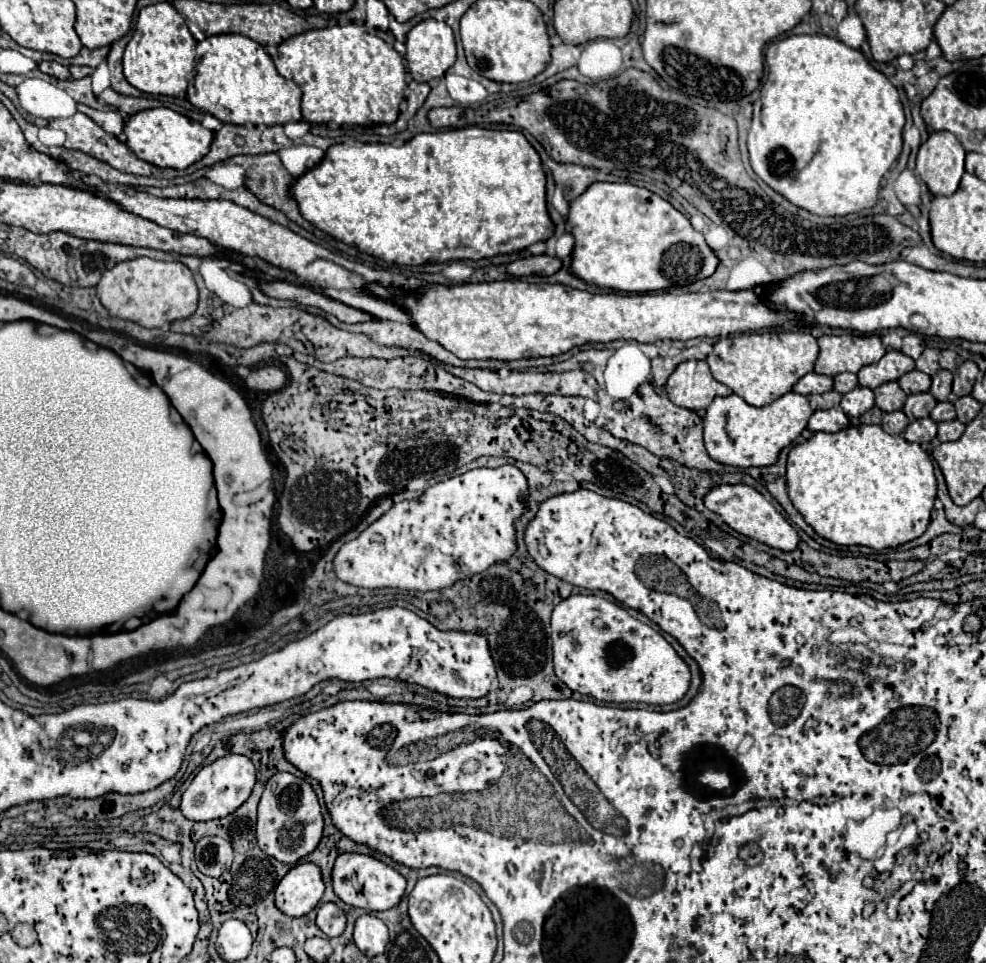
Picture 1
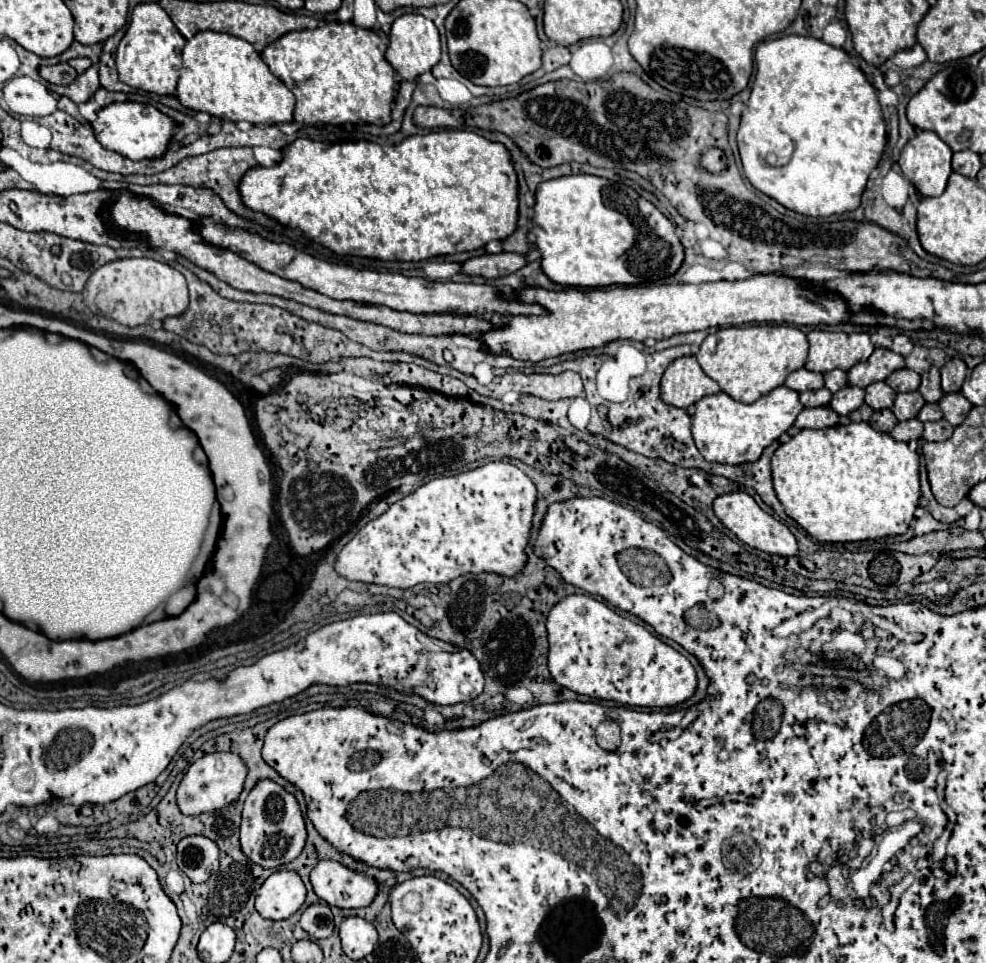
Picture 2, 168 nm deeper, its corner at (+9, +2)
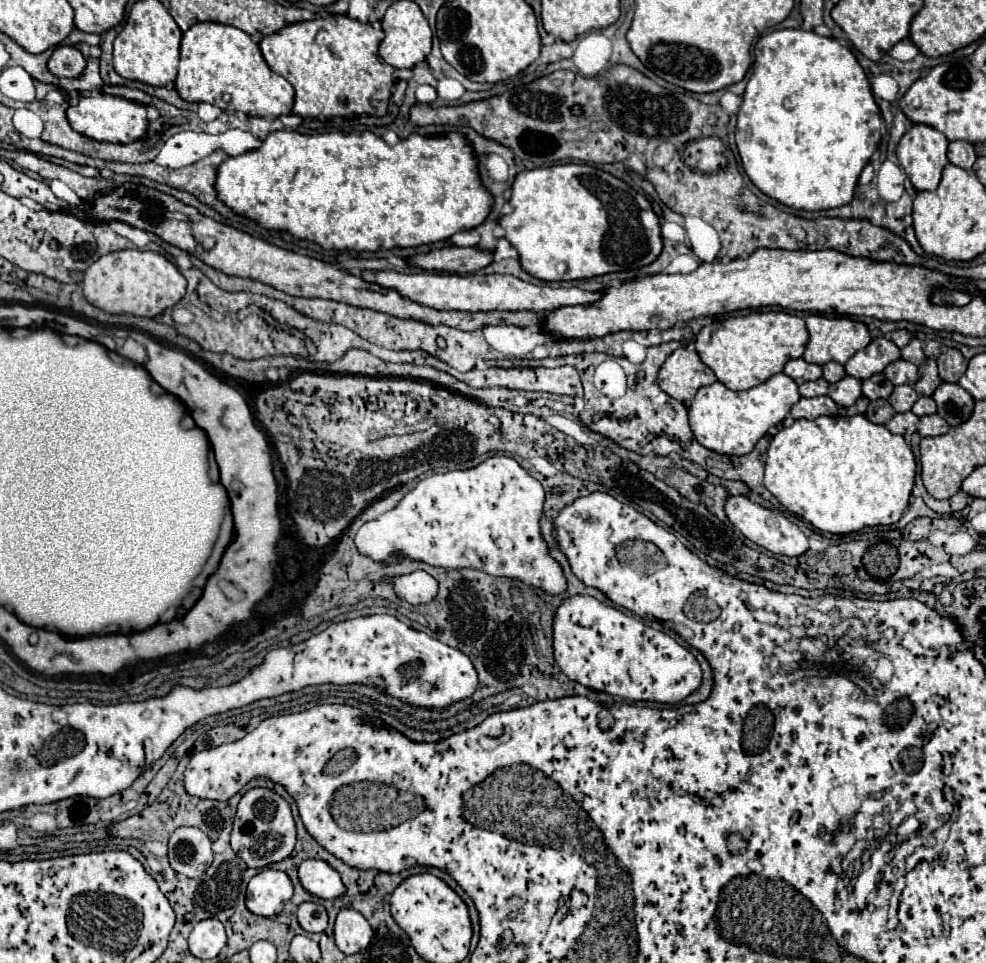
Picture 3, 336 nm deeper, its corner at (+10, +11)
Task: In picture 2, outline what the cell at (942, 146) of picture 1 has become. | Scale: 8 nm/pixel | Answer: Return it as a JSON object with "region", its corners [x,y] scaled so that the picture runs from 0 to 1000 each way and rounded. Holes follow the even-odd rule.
{"region":[[[932,136],[914,157],[914,163],[912,163],[912,171],[914,171],[914,178],[916,182],[930,194],[930,198],[936,202],[936,205],[950,205],[958,198],[960,194],[960,186],[965,182],[965,153],[946,136]]]}

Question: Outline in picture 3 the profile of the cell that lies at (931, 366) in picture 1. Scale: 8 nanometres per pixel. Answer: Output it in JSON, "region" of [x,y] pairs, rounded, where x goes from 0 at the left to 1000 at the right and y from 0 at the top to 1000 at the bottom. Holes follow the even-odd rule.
{"region":[[[929,351],[923,353],[923,357],[915,361],[915,372],[921,374],[921,376],[925,376],[925,378],[929,378],[929,380],[933,380],[937,376],[937,372],[939,372],[937,366],[935,366],[933,353],[929,353]]]}

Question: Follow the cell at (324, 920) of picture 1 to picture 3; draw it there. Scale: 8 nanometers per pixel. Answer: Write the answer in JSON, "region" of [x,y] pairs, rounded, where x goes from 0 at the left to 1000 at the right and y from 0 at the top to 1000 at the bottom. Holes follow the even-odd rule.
{"region":[[[323,937],[304,939],[300,945],[300,951],[302,951],[302,960],[314,970],[316,968],[329,968],[333,962],[333,949],[331,949],[329,941]]]}

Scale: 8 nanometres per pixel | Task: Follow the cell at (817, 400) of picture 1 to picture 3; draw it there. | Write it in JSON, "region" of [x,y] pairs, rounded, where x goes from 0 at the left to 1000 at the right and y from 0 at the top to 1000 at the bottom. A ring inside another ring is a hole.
{"region":[[[830,393],[830,395],[824,395],[824,397],[815,397],[815,399],[809,401],[813,411],[838,411],[840,403],[842,403],[842,399],[836,393]]]}

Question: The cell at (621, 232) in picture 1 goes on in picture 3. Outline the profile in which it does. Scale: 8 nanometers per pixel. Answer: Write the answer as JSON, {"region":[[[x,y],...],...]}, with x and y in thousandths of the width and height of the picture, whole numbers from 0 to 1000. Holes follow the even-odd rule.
{"region":[[[566,170],[525,179],[515,210],[519,220],[507,226],[511,247],[523,258],[529,280],[552,293],[645,280],[671,262],[669,231],[657,208],[604,172]]]}

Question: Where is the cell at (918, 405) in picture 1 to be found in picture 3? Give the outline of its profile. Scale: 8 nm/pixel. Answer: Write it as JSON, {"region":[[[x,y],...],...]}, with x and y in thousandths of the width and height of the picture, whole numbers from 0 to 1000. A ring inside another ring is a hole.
{"region":[[[909,401],[901,413],[901,417],[909,428],[921,428],[929,415],[931,415],[931,409],[925,401]]]}

